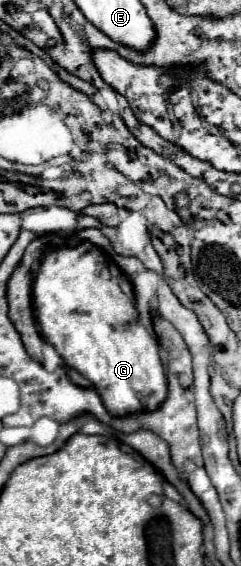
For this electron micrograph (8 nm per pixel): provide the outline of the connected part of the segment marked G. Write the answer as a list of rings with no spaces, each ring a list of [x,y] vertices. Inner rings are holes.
[[[91,242],[77,246],[59,246],[45,254],[33,282],[33,306],[37,324],[45,340],[59,352],[59,356],[93,382],[103,398],[103,404],[113,416],[125,416],[137,410],[157,410],[167,396],[167,376],[159,356],[157,338],[145,330],[137,320],[137,310],[131,298],[121,290],[119,282],[109,274],[105,254]]]

